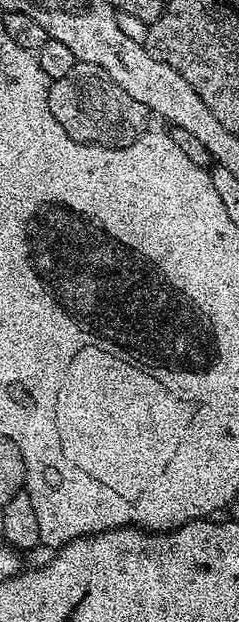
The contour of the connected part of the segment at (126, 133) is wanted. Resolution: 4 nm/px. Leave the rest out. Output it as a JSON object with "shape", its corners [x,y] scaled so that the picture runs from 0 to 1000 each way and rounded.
{"shape":[[[326,98],[268,127],[209,132],[201,172],[234,185],[234,198],[301,223],[343,227],[381,236],[448,240],[536,240],[544,232],[615,212],[619,178],[603,166],[569,166],[502,133],[485,133],[418,108]]]}

